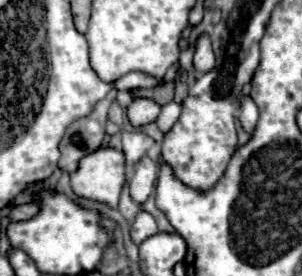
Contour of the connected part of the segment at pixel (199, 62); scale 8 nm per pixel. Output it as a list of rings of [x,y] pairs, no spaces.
[[[200,37],[198,45],[196,45],[196,53],[194,53],[194,69],[196,73],[208,73],[216,67],[216,57],[214,57],[214,51],[212,51],[212,45],[210,45],[210,39],[208,37]]]

